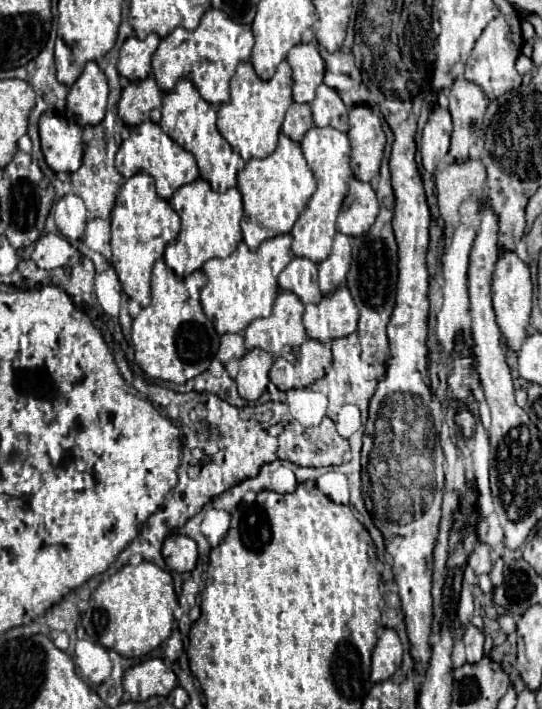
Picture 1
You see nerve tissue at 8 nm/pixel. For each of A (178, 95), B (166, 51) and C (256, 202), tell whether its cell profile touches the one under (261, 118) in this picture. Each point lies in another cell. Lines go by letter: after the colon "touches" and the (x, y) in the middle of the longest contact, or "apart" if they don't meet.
A: touches (225, 138)
B: touches (229, 83)
C: touches (268, 154)

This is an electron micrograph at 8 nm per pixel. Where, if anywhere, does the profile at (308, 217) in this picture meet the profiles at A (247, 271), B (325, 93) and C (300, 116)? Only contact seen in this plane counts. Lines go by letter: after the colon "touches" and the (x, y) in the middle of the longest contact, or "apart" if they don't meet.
A: touches (291, 245)
B: touches (332, 127)
C: touches (305, 134)

